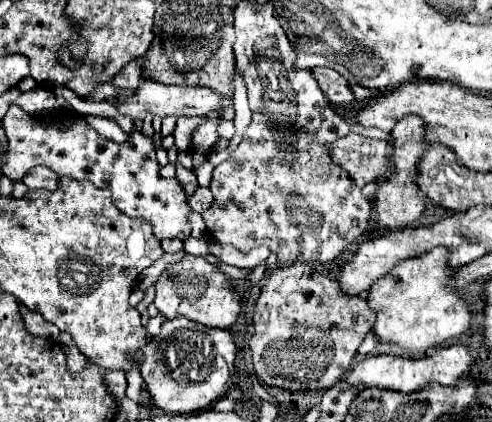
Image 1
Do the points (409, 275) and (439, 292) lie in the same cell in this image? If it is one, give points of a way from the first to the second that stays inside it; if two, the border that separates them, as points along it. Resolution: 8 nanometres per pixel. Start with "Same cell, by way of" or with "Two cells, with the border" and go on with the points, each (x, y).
Same cell, by way of (423, 282)

